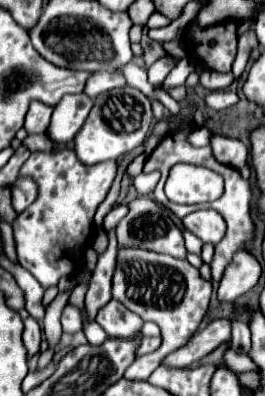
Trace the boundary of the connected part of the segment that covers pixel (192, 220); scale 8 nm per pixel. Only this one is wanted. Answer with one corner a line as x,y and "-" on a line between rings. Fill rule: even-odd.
199,209
189,213
187,217
183,217
183,225
193,235
197,235
203,243
211,243
211,245
217,245
227,229
225,219
213,209

